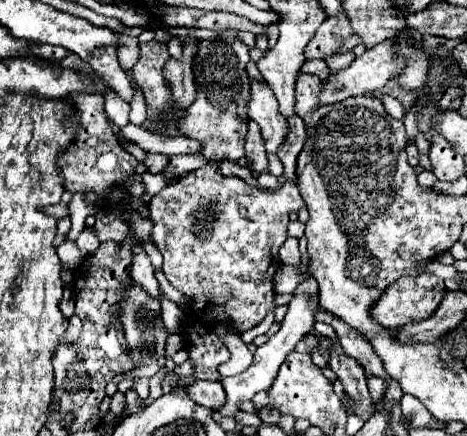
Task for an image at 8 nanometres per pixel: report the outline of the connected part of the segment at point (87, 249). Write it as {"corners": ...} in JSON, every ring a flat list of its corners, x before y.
{"corners":[[84,228,84,232,82,232,82,234,78,236,78,240,76,240,76,246,80,248,82,256,90,256,90,254,94,254,94,252,98,250,100,240,96,238,96,234,94,234,90,228]]}

